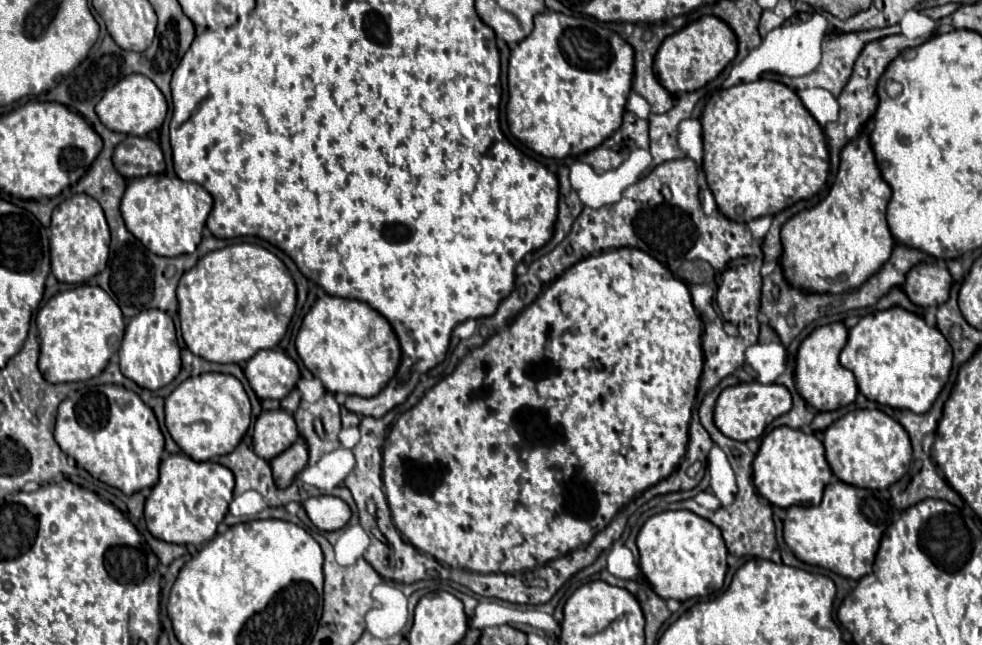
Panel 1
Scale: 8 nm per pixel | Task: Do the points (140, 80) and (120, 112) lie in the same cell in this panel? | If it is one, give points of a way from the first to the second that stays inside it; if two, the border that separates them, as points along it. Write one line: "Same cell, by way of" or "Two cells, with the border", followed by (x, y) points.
Same cell, by way of (133, 85)

